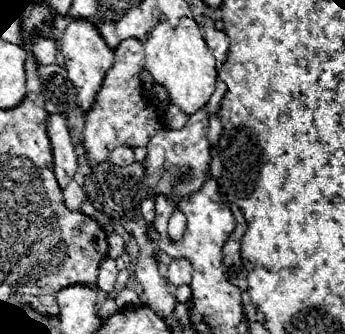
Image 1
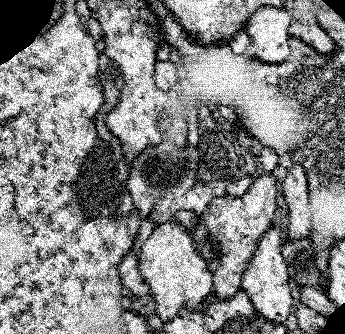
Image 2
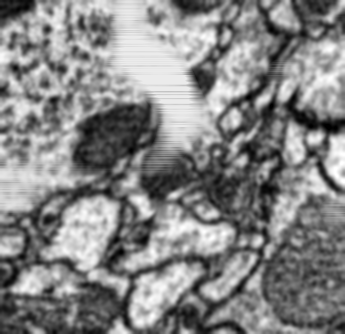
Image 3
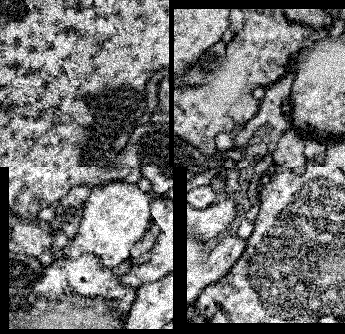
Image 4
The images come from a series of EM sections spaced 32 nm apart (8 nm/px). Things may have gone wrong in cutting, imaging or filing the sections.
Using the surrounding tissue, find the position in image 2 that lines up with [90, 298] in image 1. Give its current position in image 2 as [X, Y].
[256, 53]

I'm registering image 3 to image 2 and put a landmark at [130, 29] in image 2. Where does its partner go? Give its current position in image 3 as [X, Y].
[245, 64]

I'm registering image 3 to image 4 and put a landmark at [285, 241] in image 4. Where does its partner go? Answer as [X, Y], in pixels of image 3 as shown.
[295, 256]

